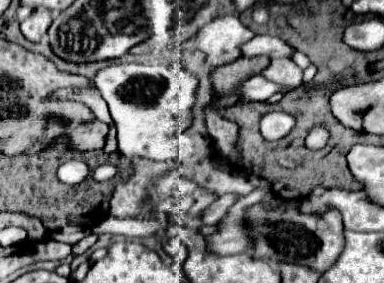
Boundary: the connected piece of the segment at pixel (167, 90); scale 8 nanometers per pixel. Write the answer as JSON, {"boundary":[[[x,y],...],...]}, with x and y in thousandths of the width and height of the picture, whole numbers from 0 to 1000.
{"boundary":[[[289,226],[263,240],[247,276],[268,353],[284,375],[305,452],[310,530],[326,551],[383,565],[461,565],[456,473],[497,445],[497,375],[508,360],[513,276],[456,233],[372,233],[372,226]]]}

